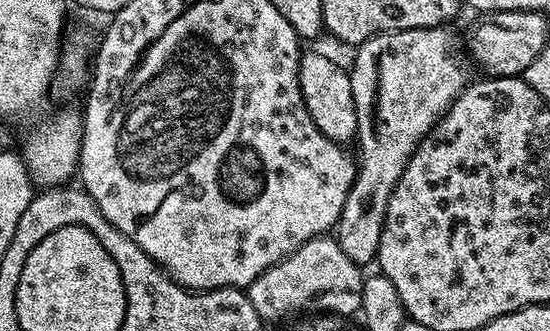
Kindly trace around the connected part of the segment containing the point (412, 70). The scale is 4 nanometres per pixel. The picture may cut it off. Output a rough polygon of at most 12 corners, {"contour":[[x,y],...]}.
{"contour":[[445,25],[353,51],[354,183],[336,237],[377,259],[388,200],[472,75]]}

